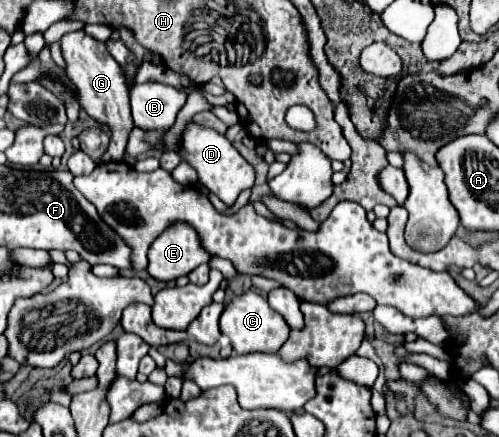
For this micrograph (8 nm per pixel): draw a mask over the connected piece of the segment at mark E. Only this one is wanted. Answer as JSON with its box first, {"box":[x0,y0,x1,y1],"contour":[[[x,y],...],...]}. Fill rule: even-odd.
{"box":[147,222,209,282],"contour":[[[181,222],[167,228],[149,248],[147,272],[159,282],[175,282],[199,264],[207,264],[209,254],[201,248],[195,230]]]}

